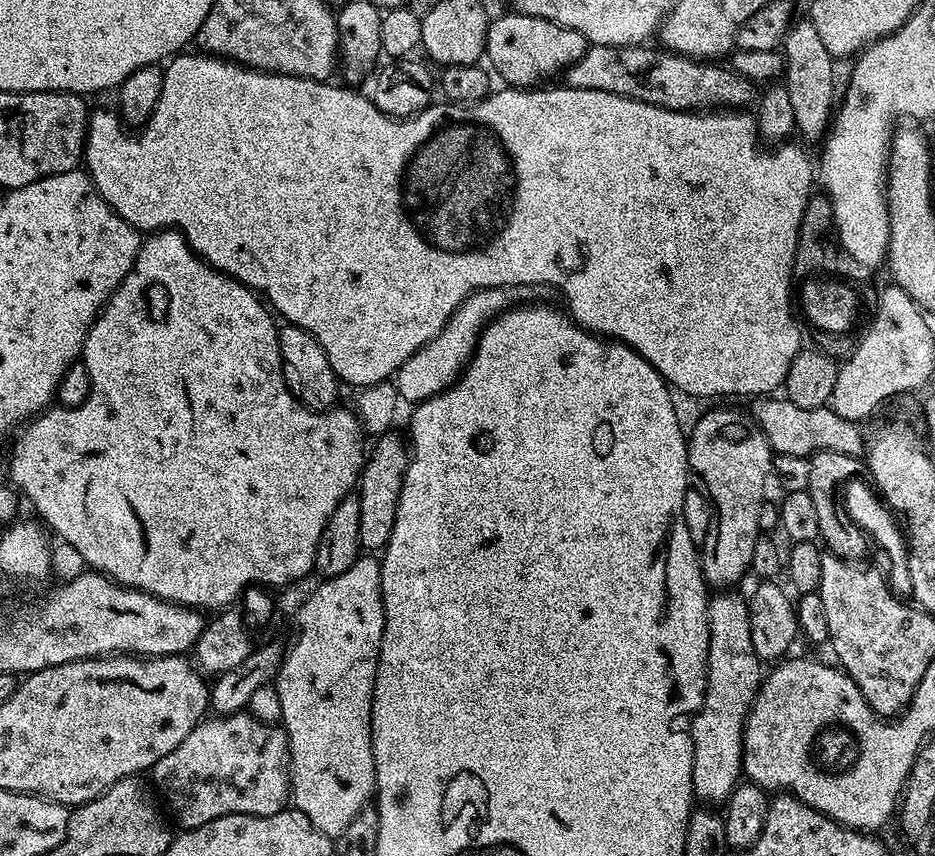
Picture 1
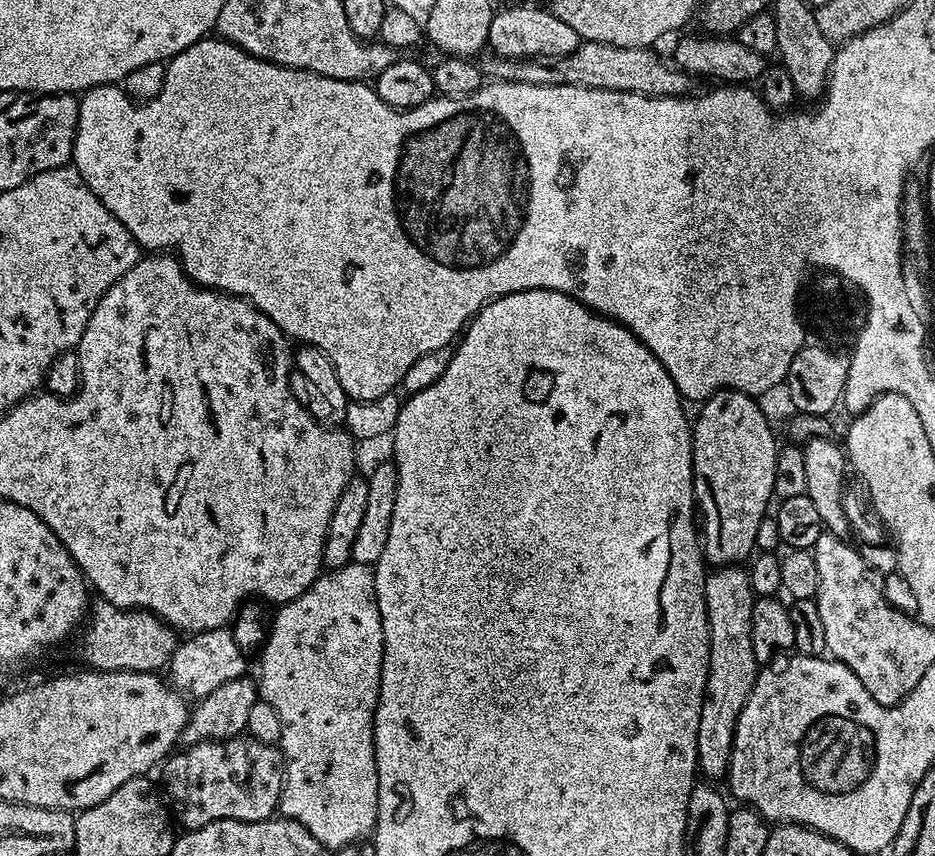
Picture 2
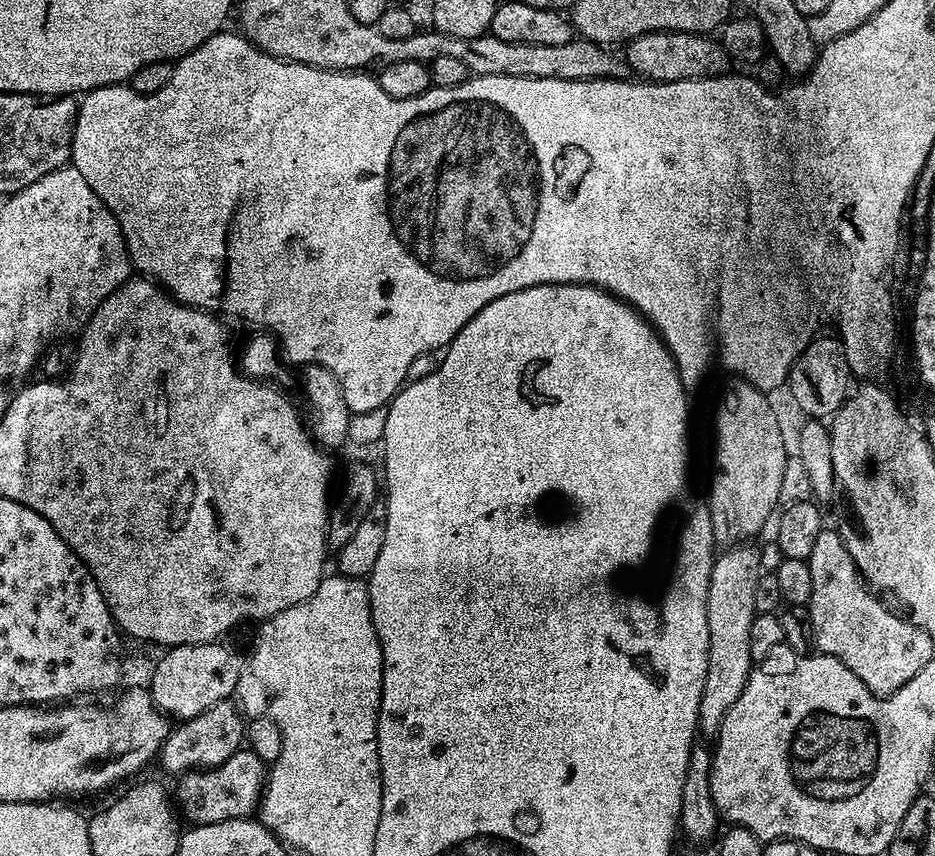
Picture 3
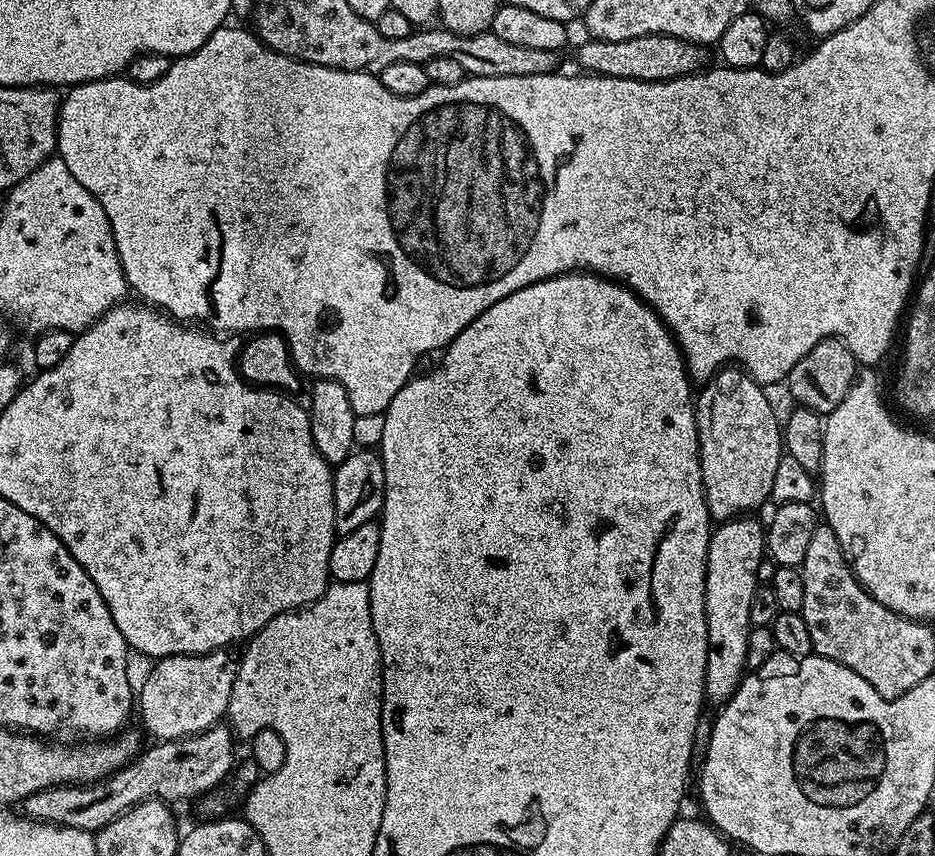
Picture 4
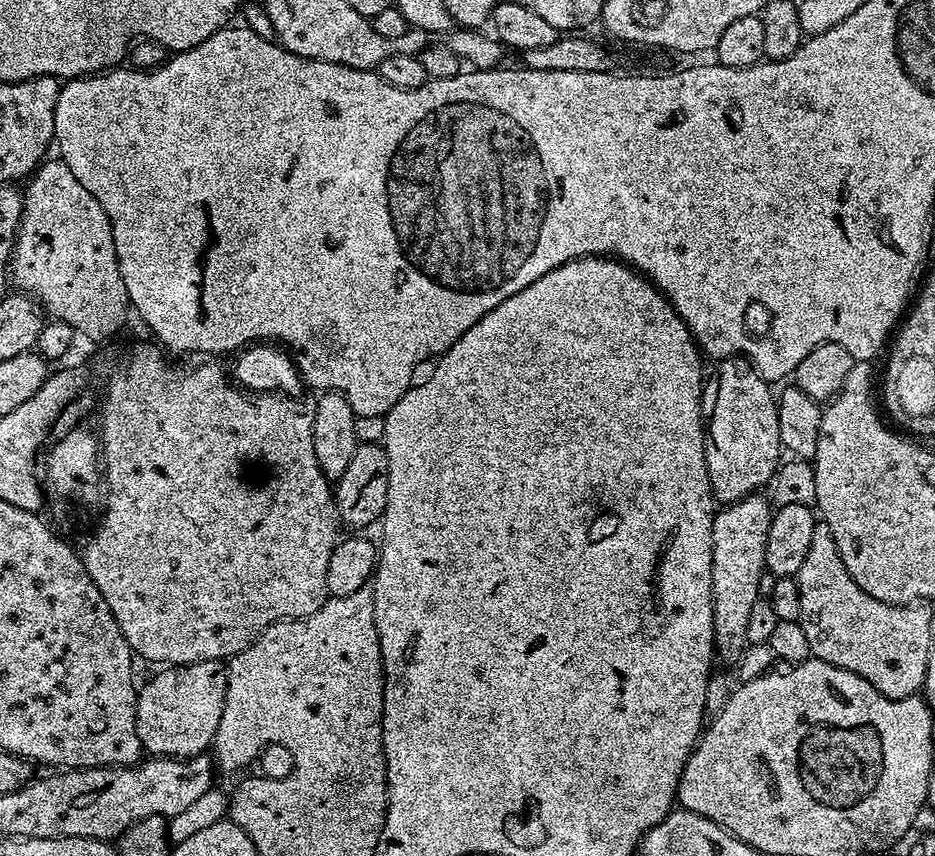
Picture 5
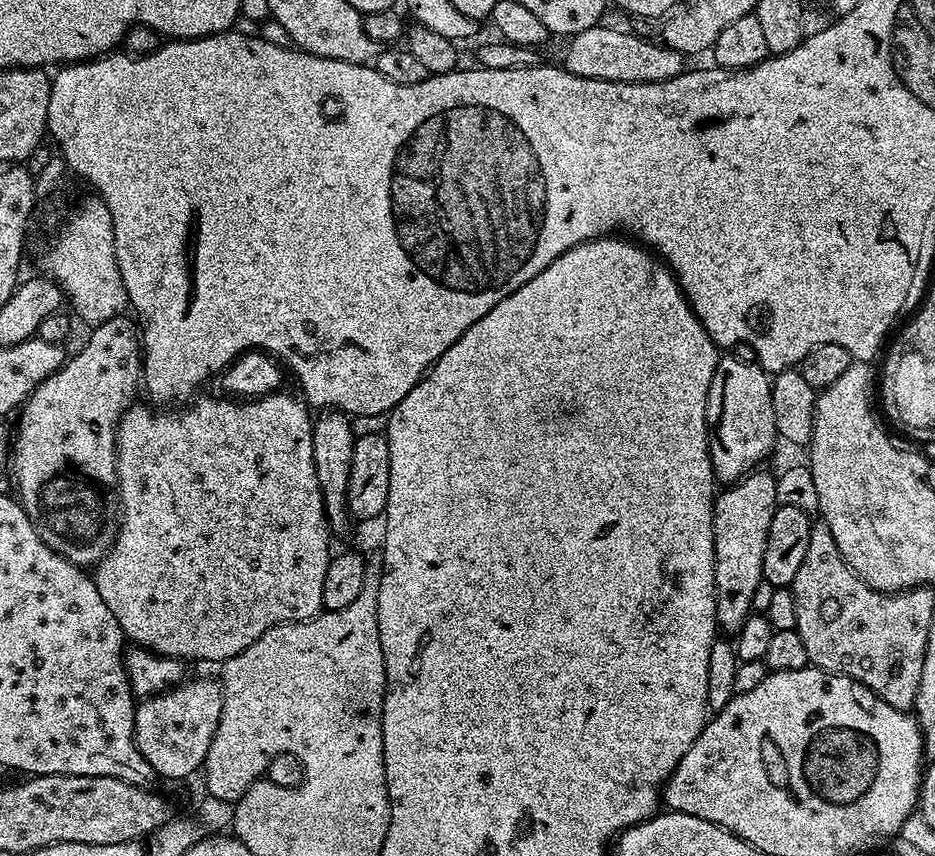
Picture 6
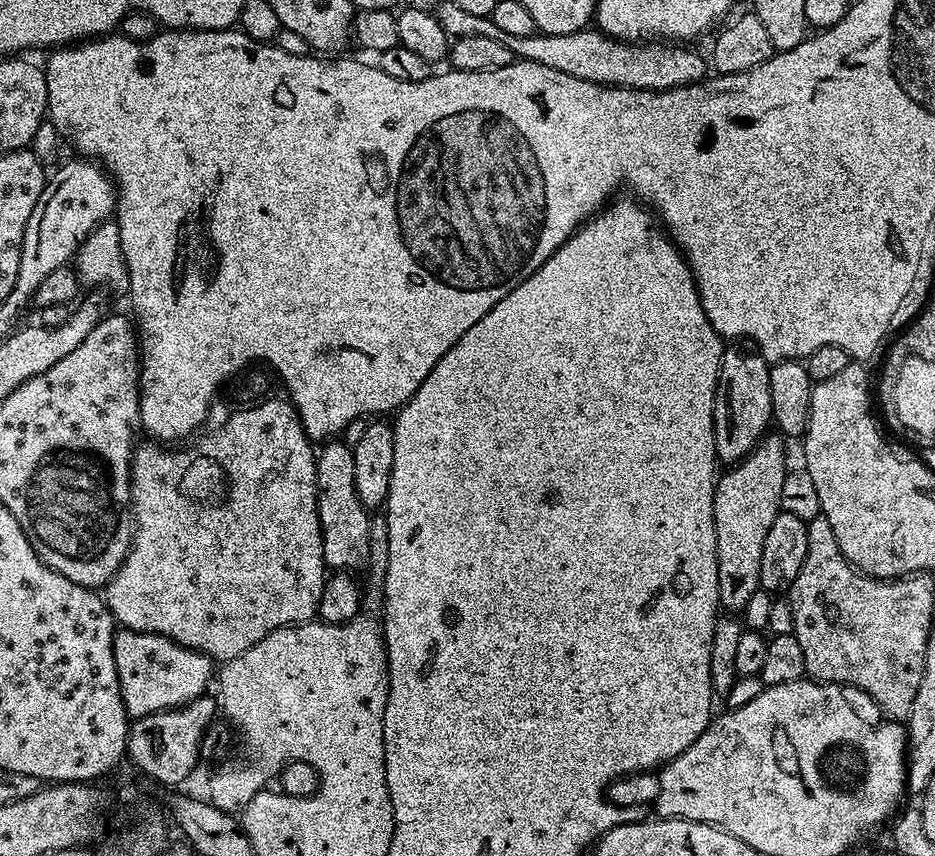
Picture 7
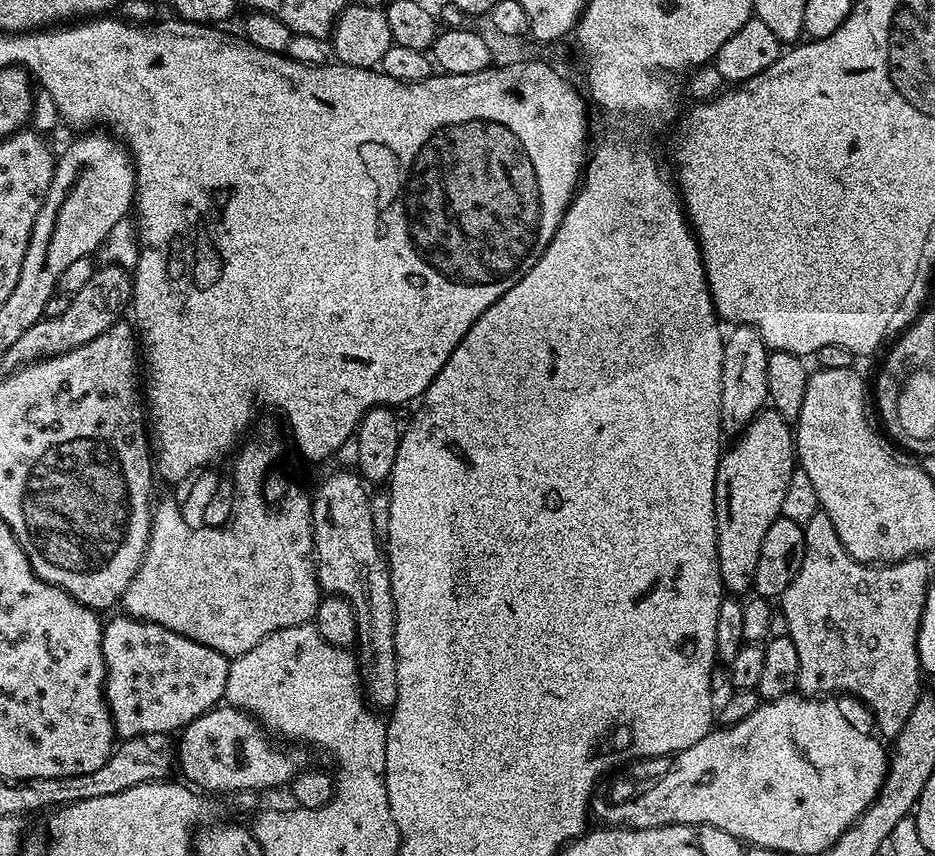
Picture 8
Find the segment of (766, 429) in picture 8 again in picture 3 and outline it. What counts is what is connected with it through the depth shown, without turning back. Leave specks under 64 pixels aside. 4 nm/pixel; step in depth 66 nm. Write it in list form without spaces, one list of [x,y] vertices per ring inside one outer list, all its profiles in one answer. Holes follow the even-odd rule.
[[[740,542],[728,546],[715,557],[710,570],[706,614],[710,626],[710,650],[708,651],[708,669],[704,693],[700,703],[699,731],[705,737],[715,737],[719,733],[726,714],[738,694],[746,686],[748,676],[754,669],[750,654],[750,626],[758,615],[754,606],[754,582],[758,575],[758,552],[755,547],[747,548],[747,543]]]

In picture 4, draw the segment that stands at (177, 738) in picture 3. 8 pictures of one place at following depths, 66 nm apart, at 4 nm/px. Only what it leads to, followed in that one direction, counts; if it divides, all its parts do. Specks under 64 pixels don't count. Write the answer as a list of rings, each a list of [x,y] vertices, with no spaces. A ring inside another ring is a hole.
[[[221,722],[197,736],[153,743],[153,748],[145,747],[135,760],[105,780],[98,780],[95,784],[60,784],[57,788],[44,788],[30,794],[22,802],[23,815],[30,820],[65,824],[67,828],[95,834],[144,800],[188,800],[191,796],[198,798],[217,789],[227,776],[229,779],[237,763],[235,742],[231,727]]]

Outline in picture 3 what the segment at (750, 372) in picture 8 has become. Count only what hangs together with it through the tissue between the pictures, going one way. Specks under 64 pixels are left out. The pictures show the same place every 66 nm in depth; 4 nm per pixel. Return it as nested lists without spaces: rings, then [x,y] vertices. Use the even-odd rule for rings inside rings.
[[[739,378],[731,381],[725,388],[720,388],[716,392],[716,397],[712,400],[712,413],[708,416],[708,460],[712,465],[708,468],[708,508],[706,507],[706,515],[712,524],[712,539],[717,545],[732,546],[737,542],[743,541],[744,536],[752,536],[764,523],[773,515],[772,503],[775,505],[779,501],[778,482],[782,480],[782,466],[786,459],[786,451],[784,452],[784,436],[780,433],[780,424],[776,421],[776,416],[772,413],[772,408],[768,405],[768,400],[761,389],[756,388],[753,384],[749,384],[747,380]]]

